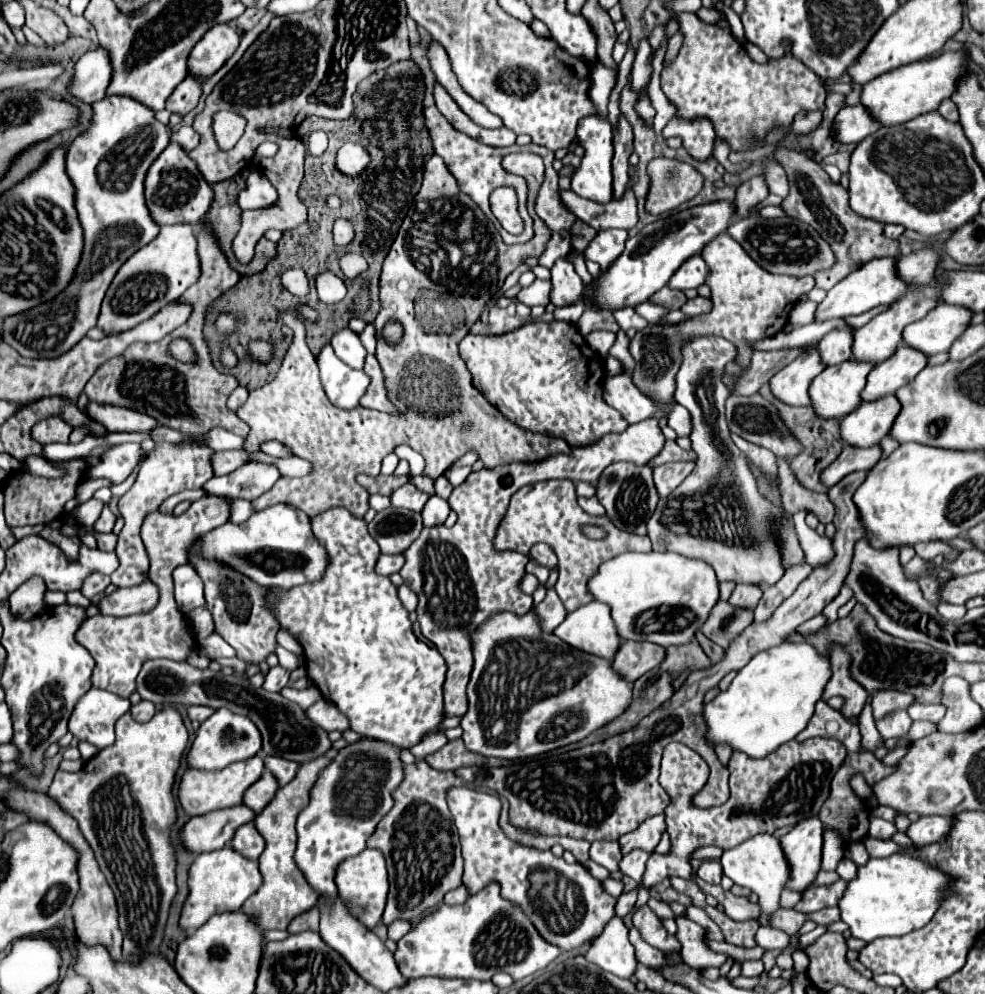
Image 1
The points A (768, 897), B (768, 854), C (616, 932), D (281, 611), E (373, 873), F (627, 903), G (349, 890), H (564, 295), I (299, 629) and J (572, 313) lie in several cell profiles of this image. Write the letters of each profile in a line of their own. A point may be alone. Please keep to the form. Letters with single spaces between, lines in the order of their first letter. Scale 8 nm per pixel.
A B
C
D I
E G
F
H
J

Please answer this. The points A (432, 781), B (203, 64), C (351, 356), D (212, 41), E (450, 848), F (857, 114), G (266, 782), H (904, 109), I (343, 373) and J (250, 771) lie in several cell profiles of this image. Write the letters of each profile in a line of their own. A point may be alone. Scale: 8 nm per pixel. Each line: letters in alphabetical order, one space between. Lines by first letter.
A E
B D
C
F
G
H
I
J

